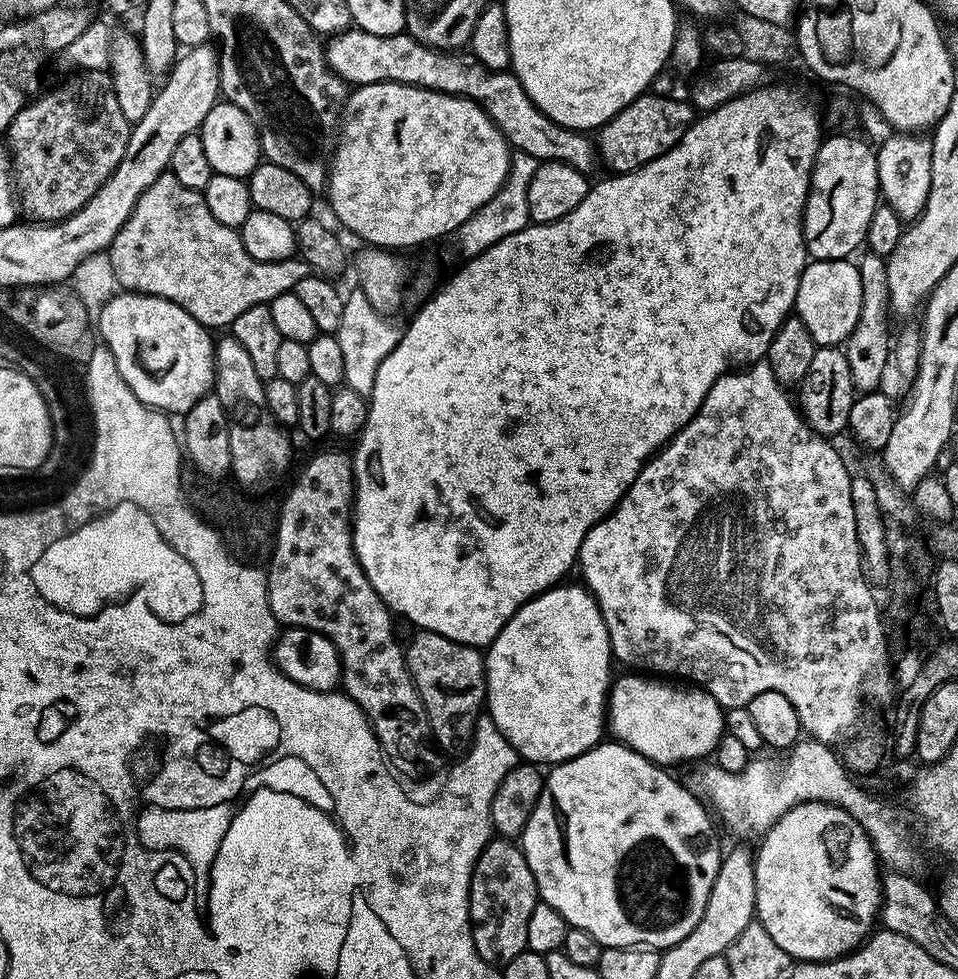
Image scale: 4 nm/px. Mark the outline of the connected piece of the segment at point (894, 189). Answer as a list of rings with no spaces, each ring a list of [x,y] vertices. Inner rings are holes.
[[[891,133],[877,147],[879,186],[883,201],[898,214],[900,220],[909,224],[919,219],[929,197],[931,173],[933,172],[933,142],[926,134]]]

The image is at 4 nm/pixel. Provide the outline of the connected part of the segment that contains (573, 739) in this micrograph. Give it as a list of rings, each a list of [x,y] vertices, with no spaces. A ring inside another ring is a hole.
[[[561,583],[555,588],[548,589],[540,596],[535,596],[530,602],[523,604],[520,609],[513,614],[506,622],[506,626],[494,639],[487,645],[484,658],[484,673],[486,674],[486,686],[488,694],[486,697],[486,712],[492,717],[492,721],[498,726],[498,730],[514,746],[517,757],[521,761],[537,766],[555,766],[566,762],[570,758],[578,758],[583,752],[590,751],[601,743],[606,736],[606,717],[608,715],[608,698],[610,689],[614,683],[614,657],[610,646],[610,634],[606,630],[606,622],[602,618],[602,610],[598,610],[598,602],[591,592],[584,587],[583,583],[568,584]]]

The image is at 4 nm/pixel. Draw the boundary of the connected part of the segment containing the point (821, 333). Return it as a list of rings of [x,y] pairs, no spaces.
[[[851,259],[847,260],[812,260],[802,270],[802,278],[798,282],[798,294],[796,295],[795,315],[805,323],[806,330],[810,330],[812,341],[821,348],[834,348],[843,345],[847,341],[848,336],[854,330],[854,326],[858,326],[858,314],[862,314],[862,278],[860,277],[859,267]]]

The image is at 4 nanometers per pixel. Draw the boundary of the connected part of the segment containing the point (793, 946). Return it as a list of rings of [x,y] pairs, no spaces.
[[[806,802],[791,808],[774,822],[754,852],[755,919],[796,962],[836,960],[855,952],[877,923],[882,903],[882,876],[876,873],[878,855],[862,825],[846,810],[826,802]]]

